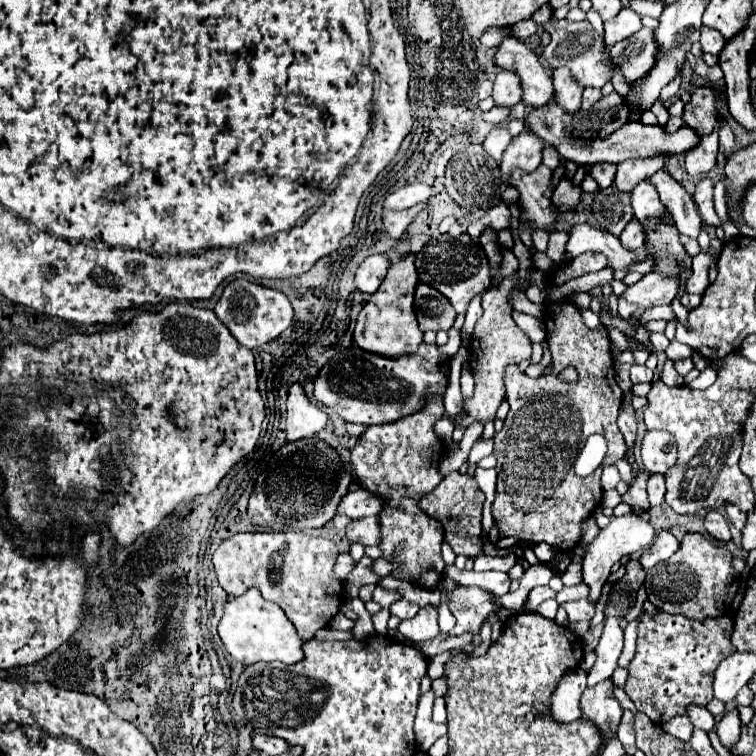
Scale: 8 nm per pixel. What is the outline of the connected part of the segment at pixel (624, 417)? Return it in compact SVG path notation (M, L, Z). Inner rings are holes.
M624 401L622 409L620 409L618 425L620 425L620 431L624 433L624 439L626 439L628 447L634 445L634 441L636 441L636 419L634 419L634 409L628 401Z

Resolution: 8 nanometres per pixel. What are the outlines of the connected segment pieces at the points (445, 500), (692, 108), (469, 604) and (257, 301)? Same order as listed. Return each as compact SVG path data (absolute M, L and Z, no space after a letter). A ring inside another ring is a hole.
M454 471L454 473L446 475L430 493L426 493L420 499L418 507L442 523L446 543L454 549L454 553L474 559L474 557L482 555L482 505L484 505L484 499L486 497L480 491L478 483L472 475Z
M698 85L692 89L692 97L684 107L684 123L700 135L710 135L718 115L718 95L710 85Z
M456 587L456 593L452 593L450 597L450 611L456 617L452 633L478 633L486 617L500 609L502 605L494 601L494 593L480 587Z
M248 279L230 281L214 307L214 313L230 329L236 341L240 341L248 349L254 349L262 343L276 339L292 323L292 305L288 297L272 287L264 287Z

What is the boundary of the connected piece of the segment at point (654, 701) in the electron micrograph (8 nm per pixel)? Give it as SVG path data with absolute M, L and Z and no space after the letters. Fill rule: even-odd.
M658 611L656 615L644 613L642 623L638 627L636 655L628 665L628 679L624 685L624 691L628 693L636 709L646 713L656 725L662 725L672 717L686 715L688 705L706 707L714 697L712 675L720 665L720 659L734 653L734 647L730 643L730 633L732 633L732 617L726 615L722 615L720 619L706 619L704 623L696 623L684 615L670 615L664 611Z

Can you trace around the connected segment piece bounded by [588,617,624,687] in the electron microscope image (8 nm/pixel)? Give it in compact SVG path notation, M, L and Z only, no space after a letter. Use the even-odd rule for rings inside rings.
M606 617L602 637L596 647L596 663L588 673L588 687L594 687L594 683L604 681L614 673L622 645L624 645L624 633L618 625L618 617Z

